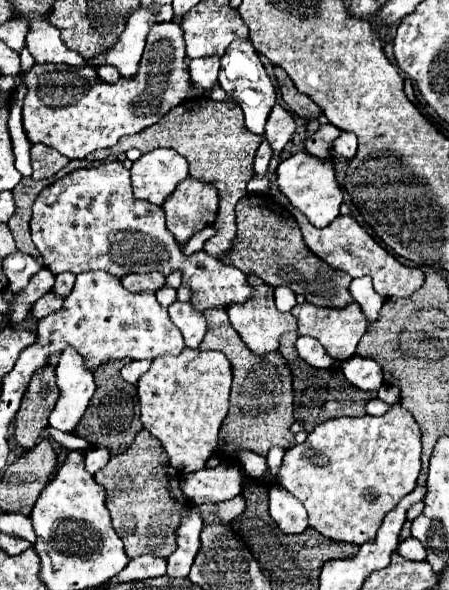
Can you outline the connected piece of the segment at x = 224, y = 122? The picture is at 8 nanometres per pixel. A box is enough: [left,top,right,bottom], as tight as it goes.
[86,96,264,260]

